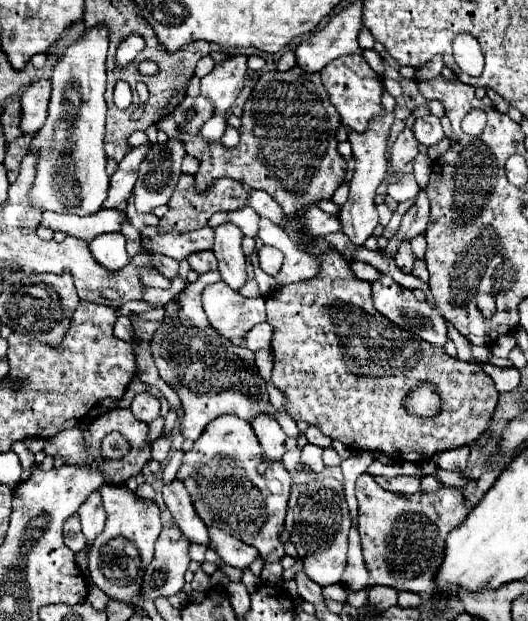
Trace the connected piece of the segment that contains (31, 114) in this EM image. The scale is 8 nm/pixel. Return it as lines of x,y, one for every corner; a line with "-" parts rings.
39,80
31,84
21,96
21,130
35,134
47,118
47,104
51,96
51,82

